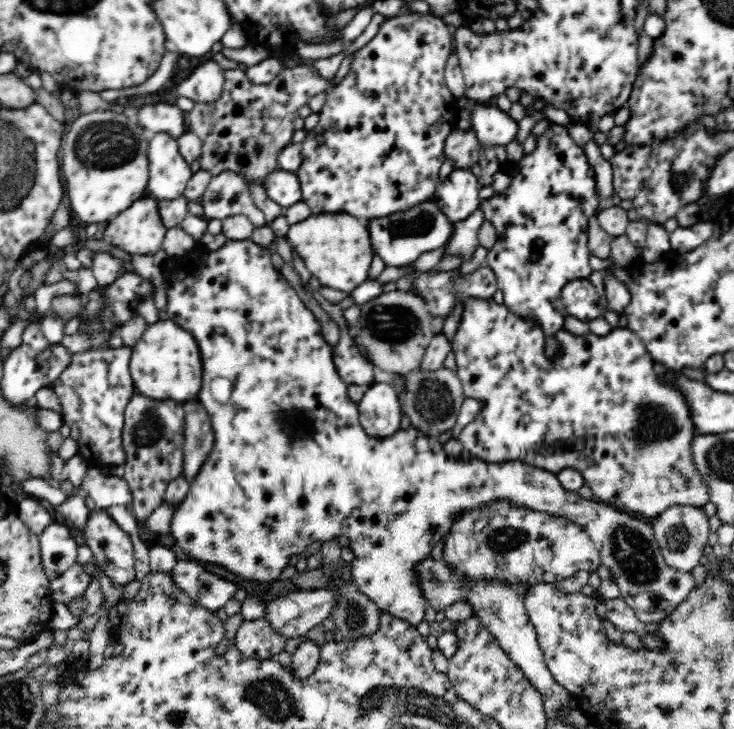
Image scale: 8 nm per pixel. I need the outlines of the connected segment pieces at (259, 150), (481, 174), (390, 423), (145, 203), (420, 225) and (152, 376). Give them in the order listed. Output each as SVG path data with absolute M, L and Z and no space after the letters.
M308 65L285 67L270 84L255 84L248 79L247 74L240 69L226 69L224 71L225 84L222 96L213 103L196 103L194 108L186 112L188 130L194 132L203 142L202 154L199 158L199 170L210 172L212 177L221 172L232 171L250 188L252 185L263 185L267 176L279 168L279 152L292 143L294 119L299 116L298 109L308 104L308 99L321 93L332 92L338 84L333 79L323 78L316 68Z
M455 127L448 134L444 142L444 155L446 159L453 161L454 168L466 168L473 172L481 183L481 187L486 183L493 182L493 175L501 172L501 165L507 161L507 152L503 146L484 146L477 137L473 128L462 130Z
M374 382L367 387L362 400L360 400L357 405L362 429L364 429L371 438L384 440L384 438L394 436L394 434L401 429L400 399L398 399L397 388L393 389L388 386L388 384Z
M150 196L132 203L130 208L124 212L119 212L112 220L106 222L103 237L110 244L119 246L128 255L142 255L151 257L163 248L163 240L167 229L162 224L162 219L158 214L156 200Z
M429 199L418 202L406 210L368 220L368 230L370 230L369 238L373 250L386 263L386 266L408 267L412 266L412 263L424 252L442 248L451 236L452 224L440 207Z
M172 319L148 324L143 335L131 348L129 369L135 392L154 400L192 400L202 386L202 360L196 339L189 330Z

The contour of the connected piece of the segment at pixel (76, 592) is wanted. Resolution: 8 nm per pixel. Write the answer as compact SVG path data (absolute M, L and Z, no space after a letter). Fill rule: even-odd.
M73 565L60 577L53 579L51 582L53 599L66 605L70 600L83 596L84 590L90 582L86 570L87 568L84 565Z

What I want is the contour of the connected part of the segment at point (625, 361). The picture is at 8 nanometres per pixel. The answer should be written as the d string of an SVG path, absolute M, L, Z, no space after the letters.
M470 296L462 307L450 342L463 393L481 404L477 416L462 429L458 439L471 457L488 463L524 462L553 474L564 468L578 470L592 487L594 499L648 520L675 505L703 508L711 502L708 485L692 457L692 440L697 431L685 394L659 372L635 332L627 326L611 328L605 335L590 331L574 334L560 328L556 350L549 352L540 324L522 318L504 302L496 303L492 296Z

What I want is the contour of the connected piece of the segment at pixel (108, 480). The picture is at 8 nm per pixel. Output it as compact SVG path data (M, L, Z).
M88 467L87 475L82 481L80 496L84 495L90 495L97 508L102 510L122 505L130 512L134 502L134 495L123 478L102 476L98 469L92 467Z

